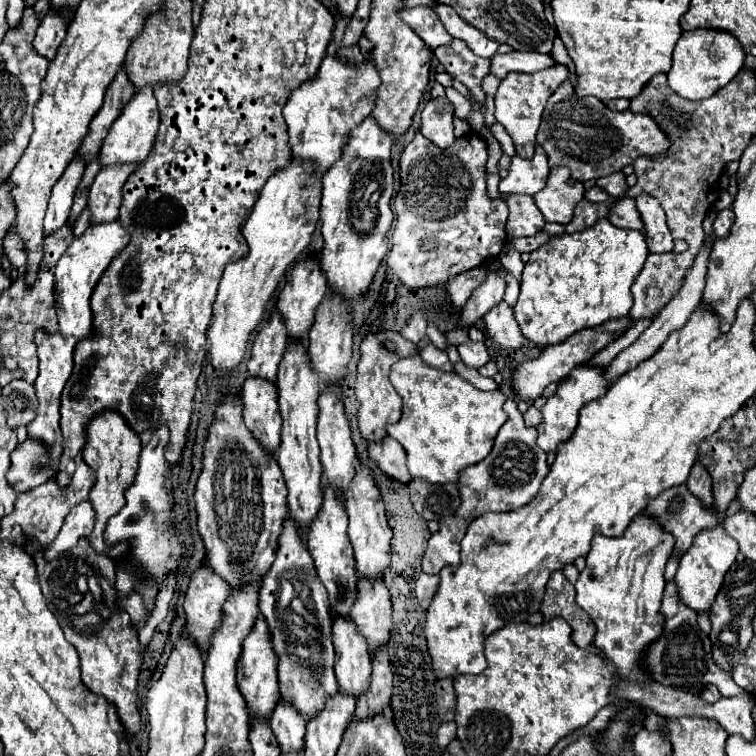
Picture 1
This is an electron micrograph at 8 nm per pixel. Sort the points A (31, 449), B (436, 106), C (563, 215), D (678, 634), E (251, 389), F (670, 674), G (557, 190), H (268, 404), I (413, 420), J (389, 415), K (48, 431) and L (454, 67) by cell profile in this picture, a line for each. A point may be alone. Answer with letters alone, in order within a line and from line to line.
A
B
C G
D F
E H
I
J
K
L

